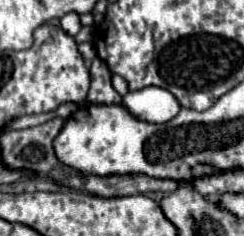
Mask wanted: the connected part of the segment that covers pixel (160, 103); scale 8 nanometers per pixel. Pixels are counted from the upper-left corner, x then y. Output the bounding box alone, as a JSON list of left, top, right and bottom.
[122,86,181,124]

